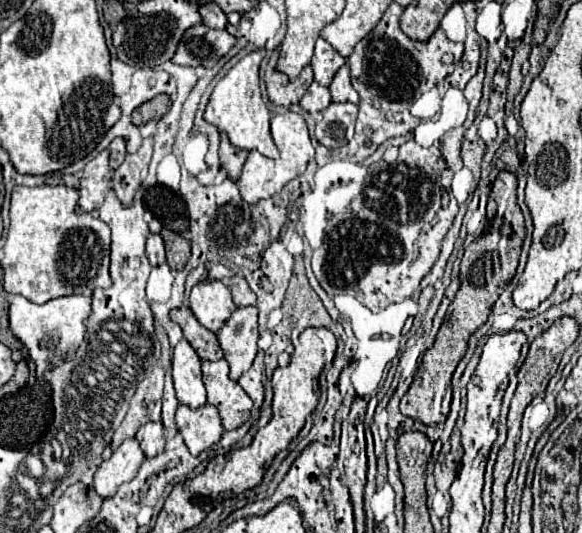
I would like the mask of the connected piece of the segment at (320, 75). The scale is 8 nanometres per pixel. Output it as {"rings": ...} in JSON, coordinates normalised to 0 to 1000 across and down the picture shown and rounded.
{"rings":[[[546,71],[543,75],[543,90],[540,90],[540,105],[536,105],[540,150],[546,158],[567,161],[570,143],[577,139],[577,131],[584,124],[591,124],[591,109],[557,71]]]}

